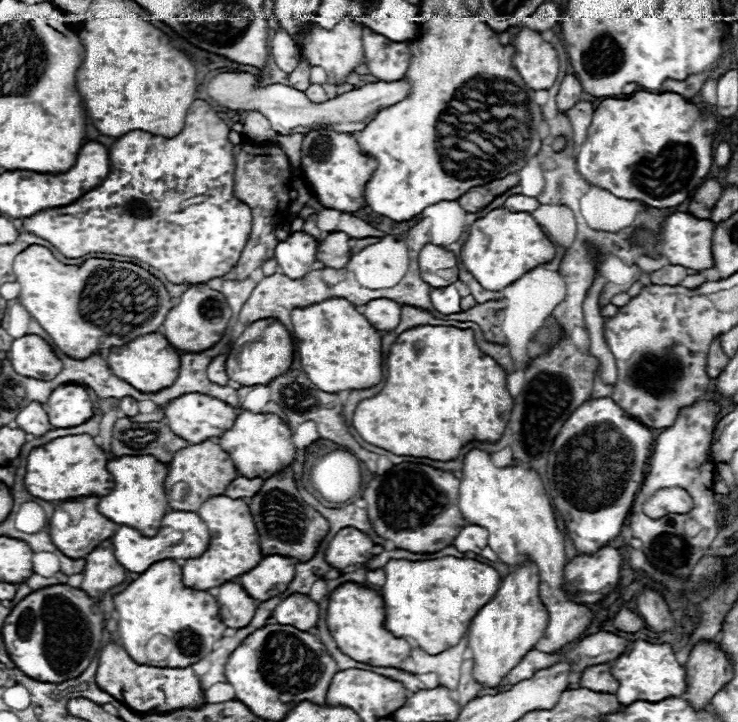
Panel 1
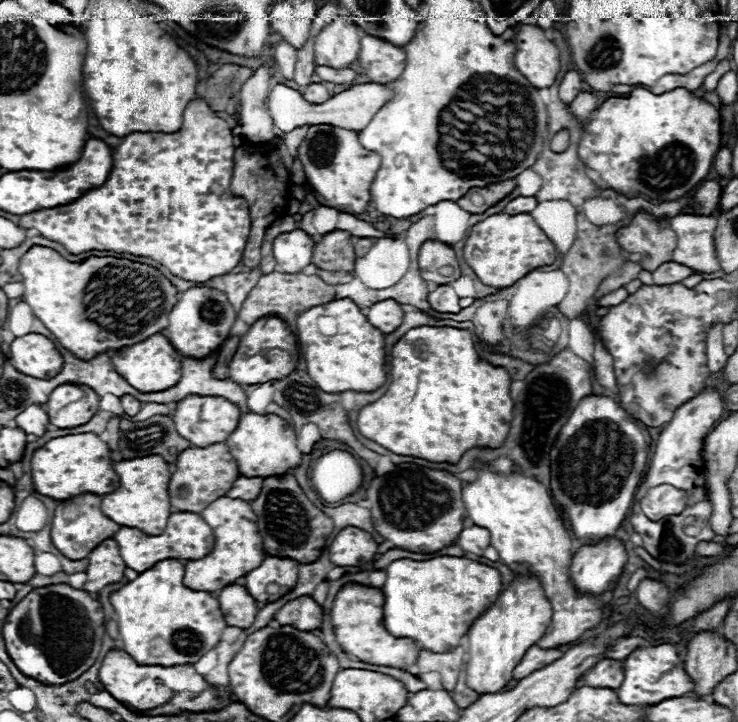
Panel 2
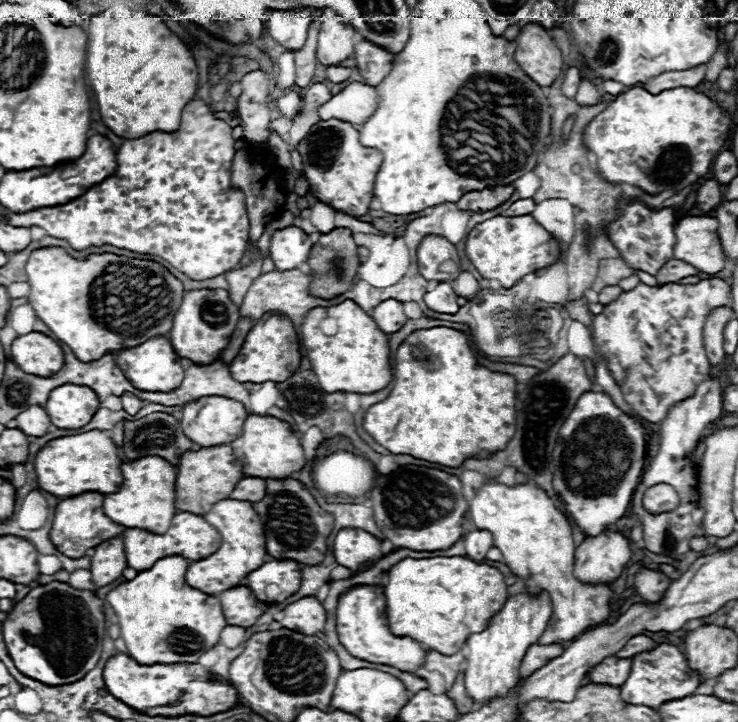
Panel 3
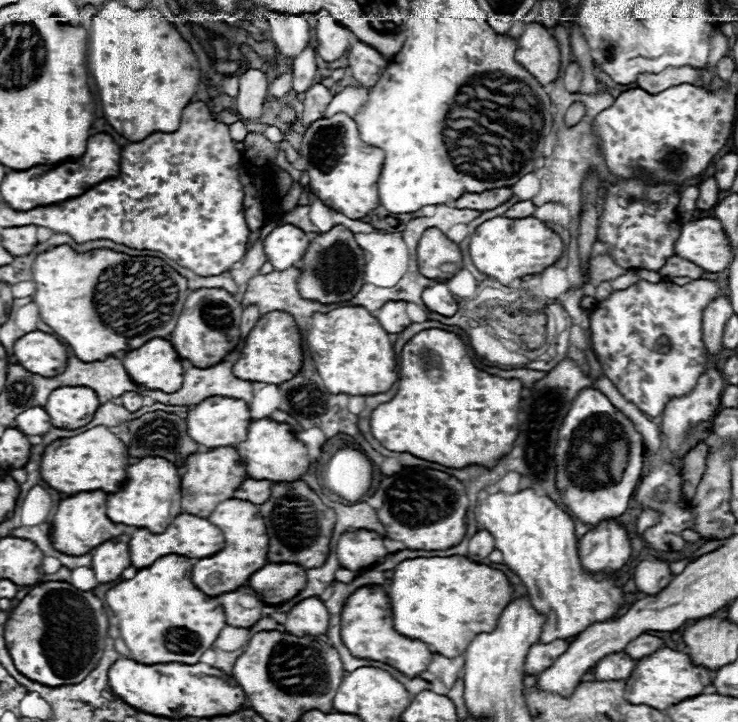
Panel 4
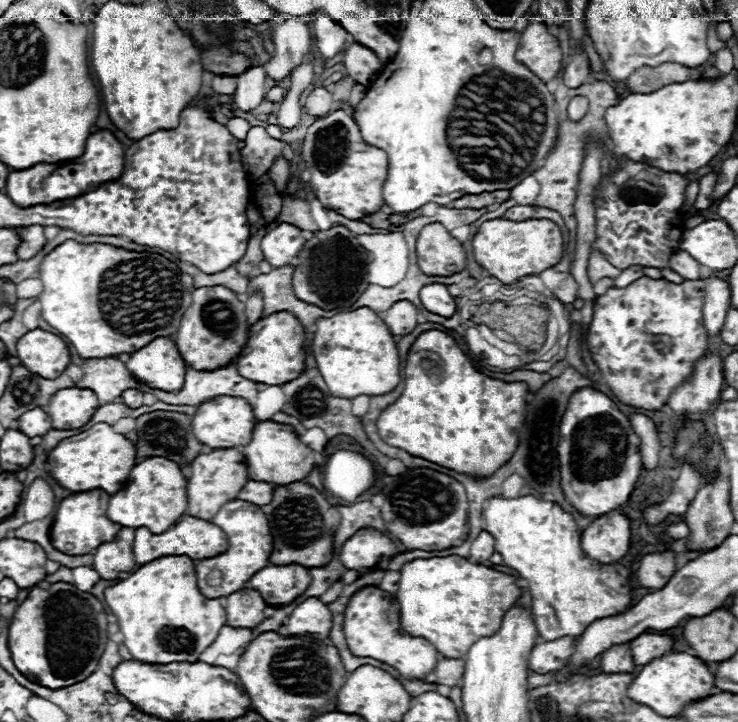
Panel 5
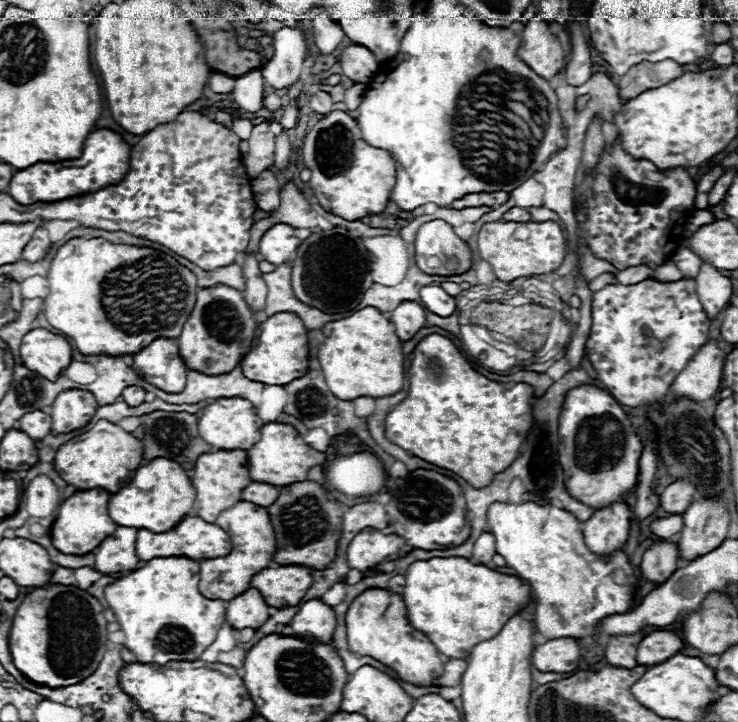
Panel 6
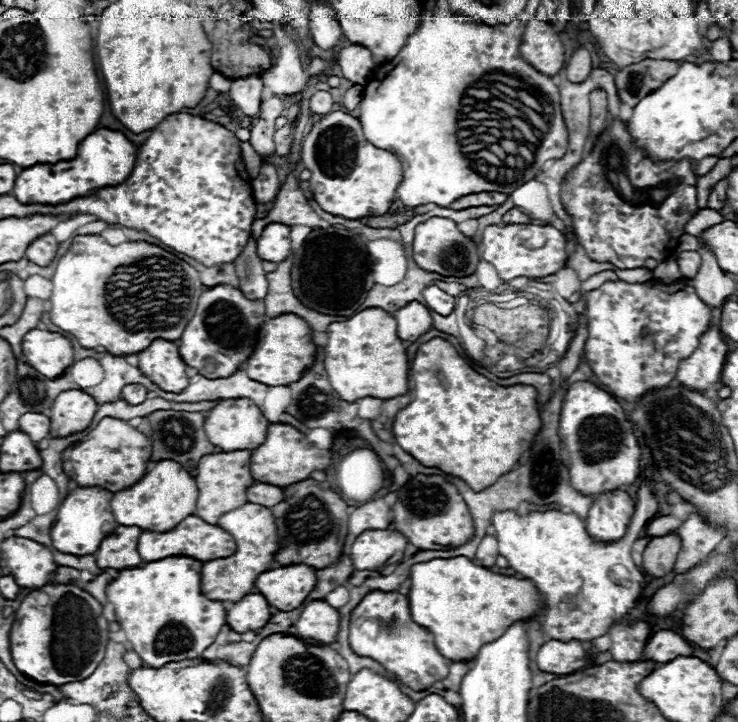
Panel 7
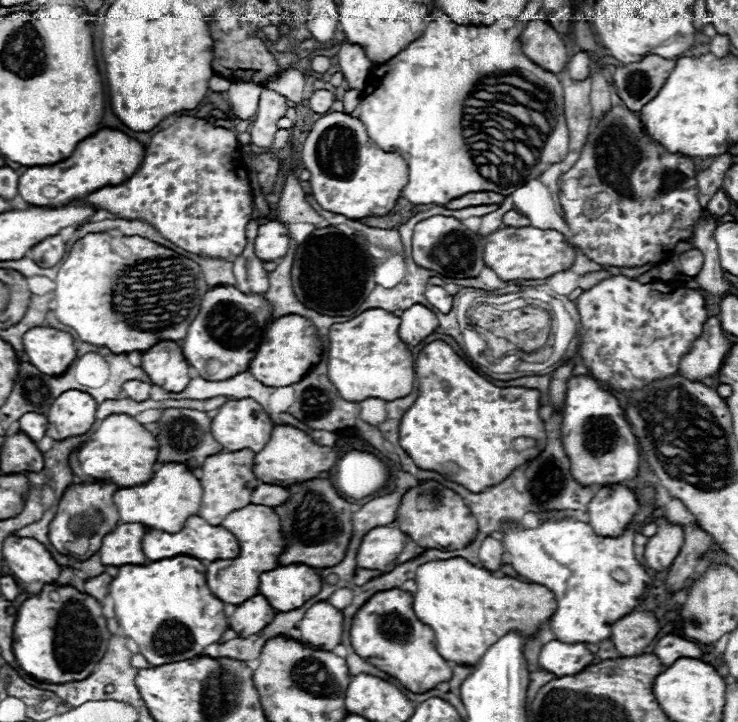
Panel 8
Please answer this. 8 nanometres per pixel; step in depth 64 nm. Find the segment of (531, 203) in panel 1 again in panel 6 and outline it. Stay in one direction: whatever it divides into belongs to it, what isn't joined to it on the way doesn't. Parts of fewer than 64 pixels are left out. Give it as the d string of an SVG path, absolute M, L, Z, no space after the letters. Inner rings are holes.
M510 208L504 216L504 222L528 222L530 220L530 212L526 208Z

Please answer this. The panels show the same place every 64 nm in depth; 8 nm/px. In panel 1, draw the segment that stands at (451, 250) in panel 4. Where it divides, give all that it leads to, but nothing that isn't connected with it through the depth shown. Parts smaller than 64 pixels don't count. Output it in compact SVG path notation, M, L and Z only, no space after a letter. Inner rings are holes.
M426 244L420 250L420 274L422 274L424 282L428 282L432 288L444 288L444 286L450 286L452 282L456 282L456 268L458 268L458 260L446 248ZM440 270L448 270L448 272L452 272L452 276L440 278L440 274L438 274Z

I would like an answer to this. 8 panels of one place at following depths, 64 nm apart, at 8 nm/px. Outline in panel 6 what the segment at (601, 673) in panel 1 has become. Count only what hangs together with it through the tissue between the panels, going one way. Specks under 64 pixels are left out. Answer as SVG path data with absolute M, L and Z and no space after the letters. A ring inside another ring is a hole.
M642 632L632 634L632 636L620 636L612 638L606 646L606 664L610 666L624 666L624 668L634 668L636 666L636 646L642 640Z

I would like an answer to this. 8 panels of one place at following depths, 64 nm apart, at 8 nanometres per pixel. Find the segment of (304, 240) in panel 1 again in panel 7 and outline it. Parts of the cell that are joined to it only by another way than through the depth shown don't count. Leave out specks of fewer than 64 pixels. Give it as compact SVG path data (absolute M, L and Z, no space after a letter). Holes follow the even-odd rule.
M274 222L262 230L258 238L258 256L268 262L282 262L292 254L292 240L290 240L290 226L280 226Z

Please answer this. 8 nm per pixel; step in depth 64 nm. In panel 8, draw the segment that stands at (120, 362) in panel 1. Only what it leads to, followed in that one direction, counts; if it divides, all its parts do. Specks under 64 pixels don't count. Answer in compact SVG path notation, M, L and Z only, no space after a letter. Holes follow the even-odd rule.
M158 342L152 350L146 350L140 368L150 376L152 384L166 392L182 392L190 382L190 364L176 342Z

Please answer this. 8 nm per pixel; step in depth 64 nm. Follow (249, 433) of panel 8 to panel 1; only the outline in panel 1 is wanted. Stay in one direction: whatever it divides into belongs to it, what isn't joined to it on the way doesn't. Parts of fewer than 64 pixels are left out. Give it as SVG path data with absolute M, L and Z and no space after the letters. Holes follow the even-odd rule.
M190 392L190 394L182 394L180 398L174 398L170 402L166 402L162 406L162 412L164 412L164 420L168 422L168 428L188 440L190 444L200 444L208 438L214 438L214 436L220 436L224 430L228 430L234 420L236 420L236 414L234 414L234 408L228 406L226 402L222 400L216 400L212 396L206 396L206 394L200 394L200 392Z

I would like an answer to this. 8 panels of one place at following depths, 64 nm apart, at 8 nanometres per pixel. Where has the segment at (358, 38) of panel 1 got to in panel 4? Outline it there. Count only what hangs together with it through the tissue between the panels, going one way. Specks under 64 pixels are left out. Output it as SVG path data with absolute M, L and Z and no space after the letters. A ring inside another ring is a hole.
M328 12L316 14L316 52L324 62L342 58L350 50L350 38L354 38L354 34Z

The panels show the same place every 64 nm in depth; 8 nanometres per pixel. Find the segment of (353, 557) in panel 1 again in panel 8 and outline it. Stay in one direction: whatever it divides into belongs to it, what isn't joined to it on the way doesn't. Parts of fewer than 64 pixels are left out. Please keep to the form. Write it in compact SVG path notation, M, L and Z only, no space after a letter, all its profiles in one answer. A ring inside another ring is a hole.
M380 526L372 528L364 538L356 554L356 566L368 570L388 572L398 564L404 564L416 556L416 544L408 534L398 528Z

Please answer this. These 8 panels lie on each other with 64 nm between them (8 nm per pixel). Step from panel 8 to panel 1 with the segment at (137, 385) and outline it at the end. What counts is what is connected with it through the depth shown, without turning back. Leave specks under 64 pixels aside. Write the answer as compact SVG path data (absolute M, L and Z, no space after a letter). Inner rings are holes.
M126 396L126 398L122 398L120 400L120 412L124 414L124 416L136 416L138 414L138 402L134 400L134 398L130 398L130 396Z

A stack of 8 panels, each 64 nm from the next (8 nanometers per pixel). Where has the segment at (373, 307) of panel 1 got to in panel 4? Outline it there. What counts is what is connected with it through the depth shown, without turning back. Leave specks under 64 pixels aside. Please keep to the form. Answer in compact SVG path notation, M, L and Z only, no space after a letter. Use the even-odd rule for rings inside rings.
M390 300L380 310L376 310L374 316L388 334L398 334L410 324L410 318L406 314L406 302Z

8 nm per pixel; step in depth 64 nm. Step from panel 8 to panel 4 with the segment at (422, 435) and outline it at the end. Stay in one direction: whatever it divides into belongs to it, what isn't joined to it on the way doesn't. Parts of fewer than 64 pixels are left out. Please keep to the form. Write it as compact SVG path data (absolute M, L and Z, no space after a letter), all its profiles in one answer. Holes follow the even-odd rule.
M440 328L422 330L412 336L400 352L398 360L398 392L390 402L380 404L370 414L372 436L392 452L408 452L416 458L436 462L448 468L464 468L468 464L494 466L500 456L510 452L516 440L518 404L520 404L520 380L506 380L482 372L474 366L464 340Z

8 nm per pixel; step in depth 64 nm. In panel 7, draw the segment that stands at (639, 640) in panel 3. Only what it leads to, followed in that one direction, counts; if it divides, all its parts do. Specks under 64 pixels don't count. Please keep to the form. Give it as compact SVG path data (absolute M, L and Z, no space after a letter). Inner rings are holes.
M672 630L654 632L642 650L642 660L652 660L658 664L670 662L676 656L690 656L692 646Z

